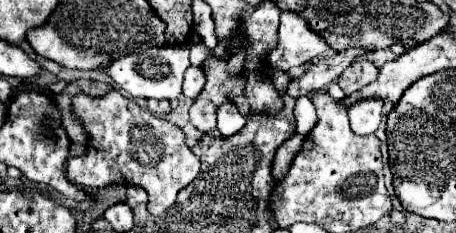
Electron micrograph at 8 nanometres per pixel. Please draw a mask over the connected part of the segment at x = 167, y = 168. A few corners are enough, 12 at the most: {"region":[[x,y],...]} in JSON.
{"region":[[120,91],[74,95],[88,133],[74,185],[126,183],[160,215],[200,159]]}

